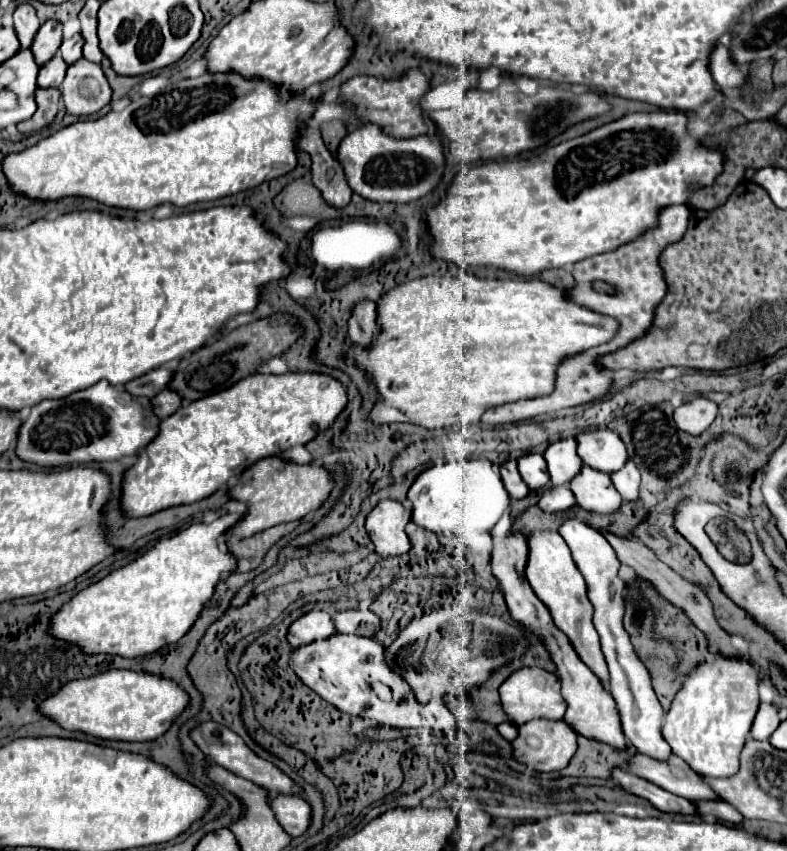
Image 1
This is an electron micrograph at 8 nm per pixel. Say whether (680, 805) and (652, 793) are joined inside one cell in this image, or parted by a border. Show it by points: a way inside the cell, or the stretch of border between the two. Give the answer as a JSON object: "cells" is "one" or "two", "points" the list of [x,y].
{"cells":"one","points":[[671,808]]}

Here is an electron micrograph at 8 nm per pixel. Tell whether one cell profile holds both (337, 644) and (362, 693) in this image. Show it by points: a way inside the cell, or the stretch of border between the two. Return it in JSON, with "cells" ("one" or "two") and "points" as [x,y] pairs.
{"cells":"one","points":[[351,685],[361,694]]}

